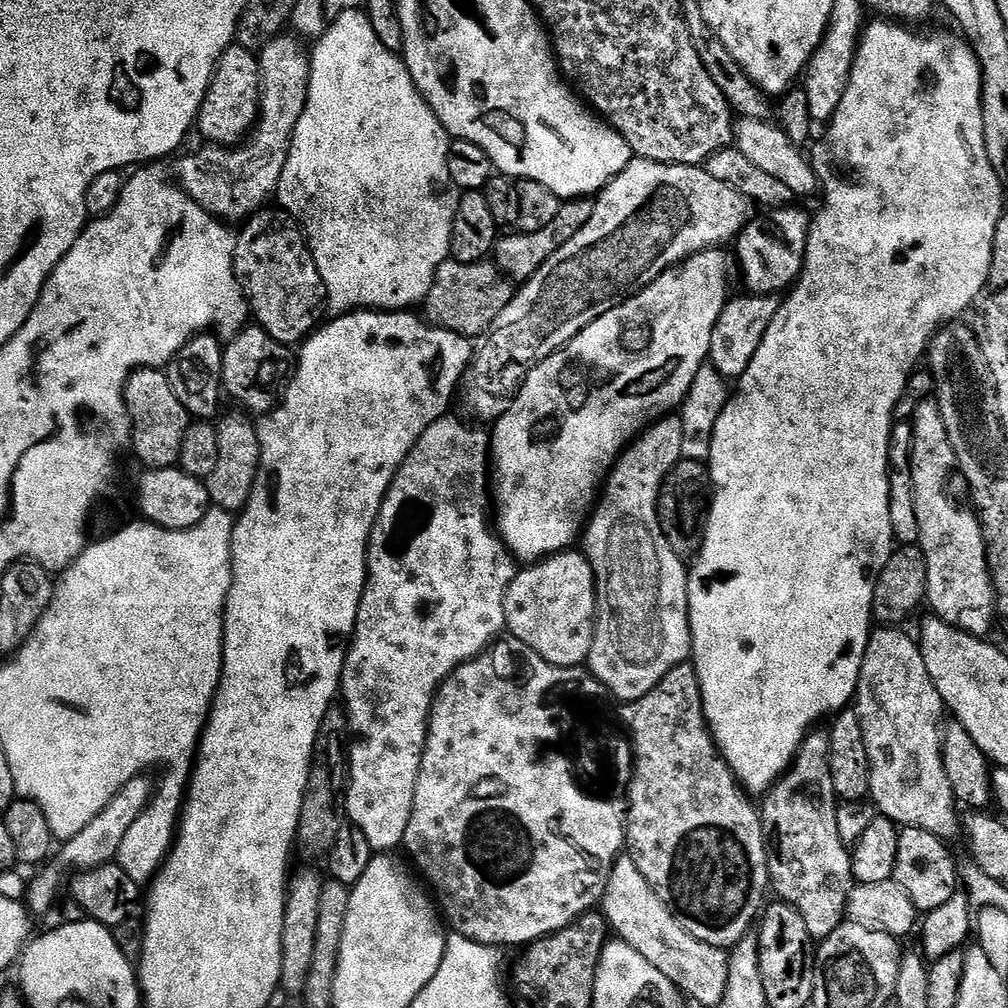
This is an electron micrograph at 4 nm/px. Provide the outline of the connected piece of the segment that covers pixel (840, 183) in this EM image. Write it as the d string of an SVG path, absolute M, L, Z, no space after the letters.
M876 18L876 21L869 23L861 31L860 45L856 47L856 57L854 66L848 75L848 85L846 94L842 94L842 102L838 102L838 110L833 114L832 119L827 121L824 137L820 141L815 141L816 149L810 152L810 159L822 181L822 196L824 192L824 209L811 221L808 229L808 245L804 255L804 270L800 273L800 279L796 281L791 289L792 297L781 303L778 314L774 314L774 322L770 322L770 330L762 338L758 350L754 350L754 358L750 358L750 366L740 377L740 384L731 393L727 406L722 410L718 418L718 426L714 426L714 438L712 439L712 454L710 457L710 475L712 478L713 494L712 507L708 509L708 522L704 526L704 544L700 547L694 563L688 573L688 621L692 631L692 655L691 659L696 666L698 682L702 690L704 699L704 717L708 719L708 729L712 732L712 739L716 741L720 755L730 766L730 770L740 781L740 787L749 794L767 793L773 784L779 781L780 777L787 772L793 760L796 759L796 751L802 746L802 742L813 728L821 723L823 716L831 717L839 714L855 701L856 687L858 678L862 670L862 662L866 654L868 637L874 628L872 618L872 603L874 602L874 586L886 566L886 562L891 558L894 551L894 541L892 539L892 527L890 526L890 486L888 477L890 469L888 467L888 443L896 412L896 403L905 399L910 387L910 377L917 371L916 363L925 359L928 343L933 336L940 331L941 327L961 319L960 316L972 303L975 305L981 299L980 291L988 288L988 275L990 274L990 262L992 261L992 247L994 246L994 230L998 226L1001 216L1005 215L1004 208L1004 188L1000 176L996 173L996 167L990 162L986 154L986 142L984 141L984 123L982 122L982 98L980 97L980 63L976 61L976 55L972 53L972 48L968 45L963 35L955 34L951 36L948 32L932 32L929 36L923 36L920 30L913 30L899 22L893 22L887 18Z

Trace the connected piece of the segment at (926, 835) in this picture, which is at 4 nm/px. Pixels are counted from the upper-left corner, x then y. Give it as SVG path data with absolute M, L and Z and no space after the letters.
M900 828L898 856L894 862L892 879L906 892L917 913L927 914L938 910L938 906L950 902L950 898L957 895L958 863L944 844L947 843L941 837L930 834L930 830Z

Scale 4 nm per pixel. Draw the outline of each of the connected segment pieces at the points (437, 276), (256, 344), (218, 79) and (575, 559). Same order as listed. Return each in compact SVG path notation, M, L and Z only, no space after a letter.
M449 258L442 266L438 266L438 270L434 274L434 282L430 286L430 294L424 299L422 312L425 312L423 315L426 317L427 323L437 328L458 332L461 336L469 338L480 338L487 333L494 318L498 318L498 314L502 314L502 310L512 301L513 295L513 281L507 279L495 263L463 264Z
M245 326L227 341L224 348L224 361L222 362L222 378L224 379L224 392L232 395L242 407L252 407L254 411L264 414L269 411L268 395L272 392L275 384L283 385L290 376L290 360L288 364L289 345L280 344L266 330L259 326Z
M227 48L216 63L216 73L212 75L206 98L196 115L195 127L212 146L235 146L252 131L257 116L260 115L260 66L257 57L245 48Z
M569 550L546 556L539 562L521 567L510 582L504 599L504 622L507 631L532 652L559 668L578 668L587 661L596 633L596 579L583 551Z

